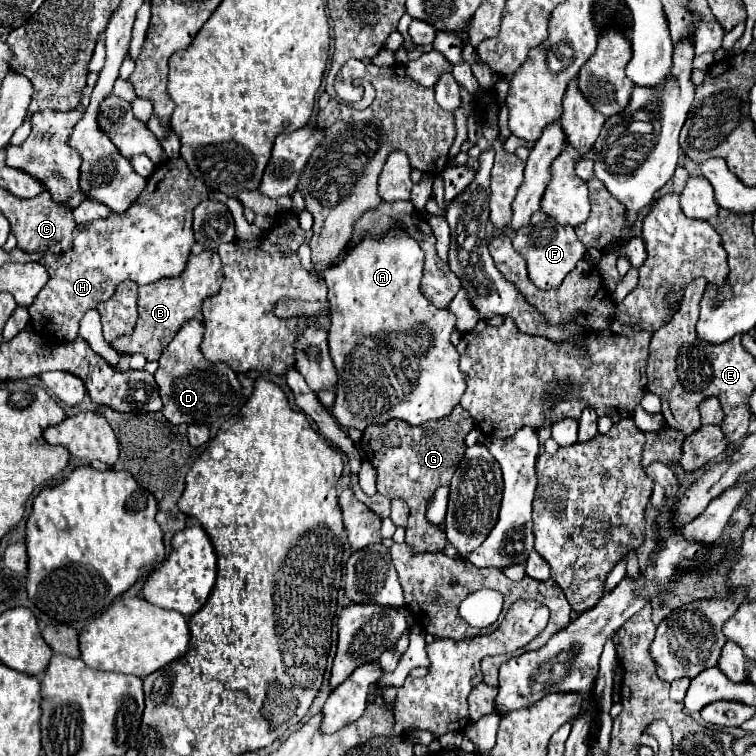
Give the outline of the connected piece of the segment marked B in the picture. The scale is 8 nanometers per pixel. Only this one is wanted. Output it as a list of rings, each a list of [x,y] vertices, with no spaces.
[[[201,252],[195,256],[195,260],[189,260],[189,264],[181,276],[161,278],[153,284],[139,286],[137,330],[133,332],[133,338],[119,338],[119,342],[113,342],[113,346],[127,354],[141,352],[147,360],[157,360],[187,320],[201,318],[203,300],[207,296],[217,294],[221,290],[223,280],[225,280],[225,274],[223,274],[223,264],[219,260],[219,254]]]

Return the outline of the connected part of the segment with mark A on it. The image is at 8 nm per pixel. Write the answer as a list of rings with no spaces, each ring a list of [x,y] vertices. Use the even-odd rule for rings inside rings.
[[[395,226],[391,230],[387,230],[381,236],[373,236],[373,234],[365,234],[361,238],[361,242],[357,242],[353,248],[349,248],[345,260],[341,260],[339,264],[335,264],[333,268],[329,268],[325,272],[325,284],[329,288],[329,304],[331,304],[331,330],[329,330],[329,350],[331,350],[331,358],[335,362],[337,368],[337,400],[333,406],[333,416],[337,418],[337,422],[345,428],[357,428],[357,430],[365,430],[371,424],[381,424],[387,422],[391,418],[399,418],[405,420],[413,426],[419,426],[427,420],[439,420],[445,418],[453,412],[453,408],[459,404],[461,396],[465,394],[467,388],[467,374],[461,372],[459,368],[459,352],[457,348],[451,344],[451,334],[455,330],[455,316],[449,308],[437,308],[433,306],[421,292],[421,280],[423,280],[423,264],[425,264],[425,254],[421,250],[421,246],[409,236],[407,230],[403,230],[401,226]]]

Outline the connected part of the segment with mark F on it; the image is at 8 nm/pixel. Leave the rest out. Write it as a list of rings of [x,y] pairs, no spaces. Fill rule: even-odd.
[[[537,210],[529,224],[519,228],[513,236],[513,246],[515,250],[527,260],[527,270],[529,278],[533,280],[535,286],[539,288],[557,288],[561,286],[563,278],[575,268],[575,264],[585,256],[587,248],[579,242],[575,228],[573,226],[561,226],[555,218],[545,214],[543,210]]]

